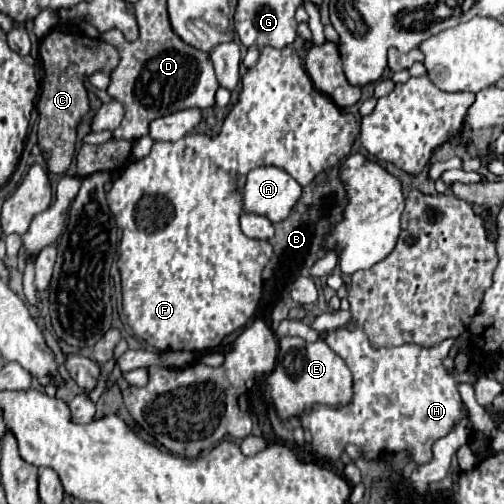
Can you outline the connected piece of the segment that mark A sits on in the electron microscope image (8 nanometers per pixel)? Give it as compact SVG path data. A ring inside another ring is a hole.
M260 166L248 172L244 186L244 210L282 222L298 202L302 186L278 166Z

